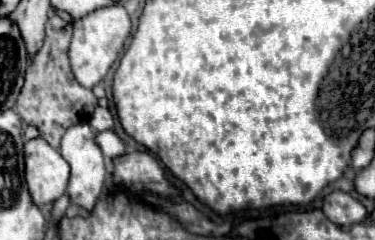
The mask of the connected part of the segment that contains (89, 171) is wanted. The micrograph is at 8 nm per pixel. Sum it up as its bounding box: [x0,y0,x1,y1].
[60,121,106,211]

